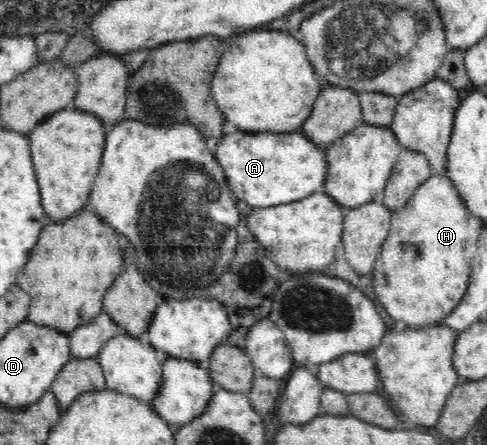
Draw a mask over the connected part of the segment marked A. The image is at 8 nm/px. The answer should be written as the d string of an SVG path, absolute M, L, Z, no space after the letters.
M228 128L227 132L217 143L217 161L221 163L223 171L227 171L229 185L233 193L248 203L253 209L278 206L284 203L309 197L320 191L327 175L327 160L325 151L315 146L301 130L295 132L249 132L243 133L239 129Z

